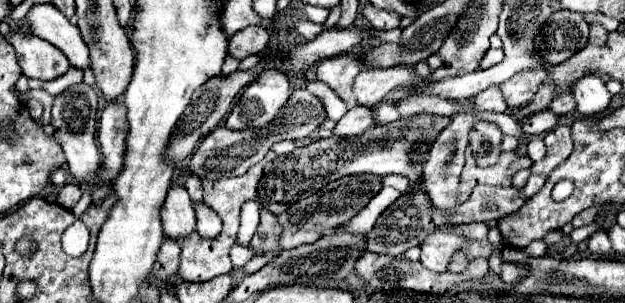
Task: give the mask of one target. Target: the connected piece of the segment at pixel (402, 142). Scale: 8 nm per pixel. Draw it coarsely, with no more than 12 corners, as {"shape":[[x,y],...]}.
{"shape":[[416,114],[322,138],[264,166],[258,198],[286,212],[342,176],[402,174],[422,188],[452,118]]}

